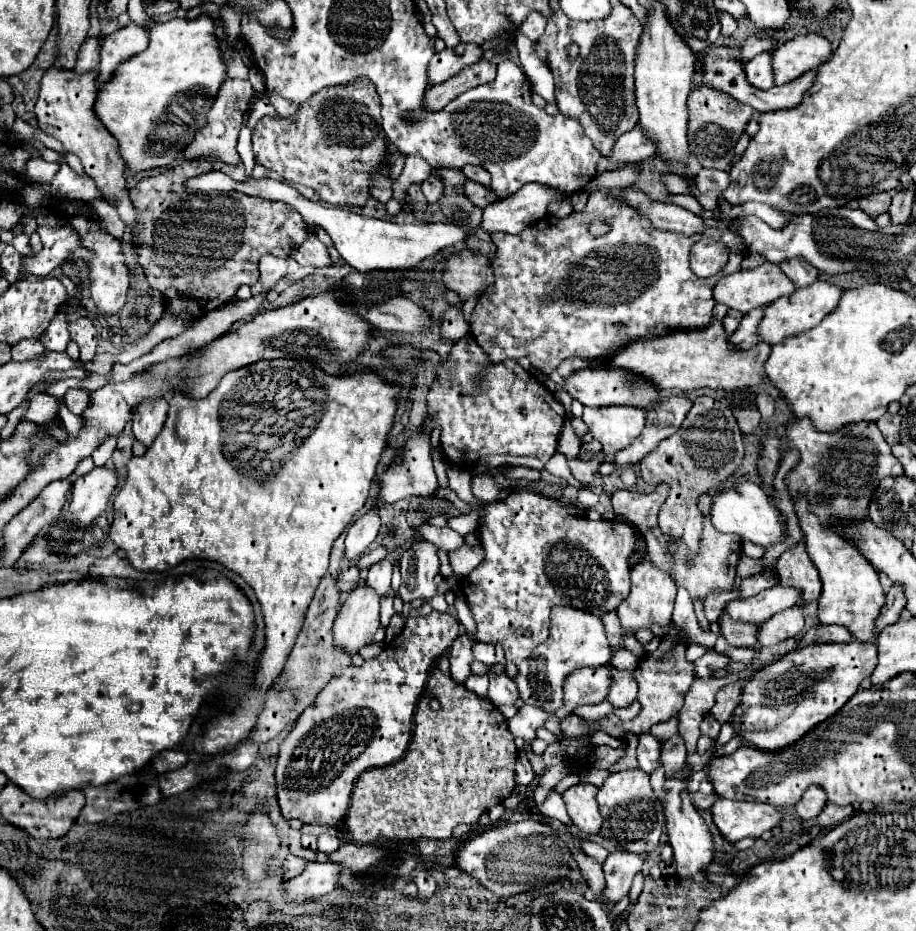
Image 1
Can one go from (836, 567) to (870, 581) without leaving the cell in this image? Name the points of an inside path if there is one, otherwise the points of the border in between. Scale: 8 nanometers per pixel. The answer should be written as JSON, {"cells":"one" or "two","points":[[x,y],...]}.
{"cells":"one","points":[[852,583]]}

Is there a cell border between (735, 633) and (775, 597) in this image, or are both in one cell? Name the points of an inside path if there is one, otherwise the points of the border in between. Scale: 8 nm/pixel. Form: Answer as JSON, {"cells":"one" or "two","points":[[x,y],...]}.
{"cells":"two","points":[[723,613],[727,615],[729,619],[734,620],[734,622],[755,624],[757,627],[759,627]]}

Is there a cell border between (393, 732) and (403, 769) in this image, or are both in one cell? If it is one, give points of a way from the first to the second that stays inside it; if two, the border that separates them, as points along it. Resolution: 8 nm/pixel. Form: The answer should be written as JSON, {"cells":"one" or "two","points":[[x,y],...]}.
{"cells":"two","points":[[364,773],[369,769],[376,769],[380,766],[396,763],[400,758],[403,758],[404,752],[408,749],[411,740],[412,723],[419,702]]}

